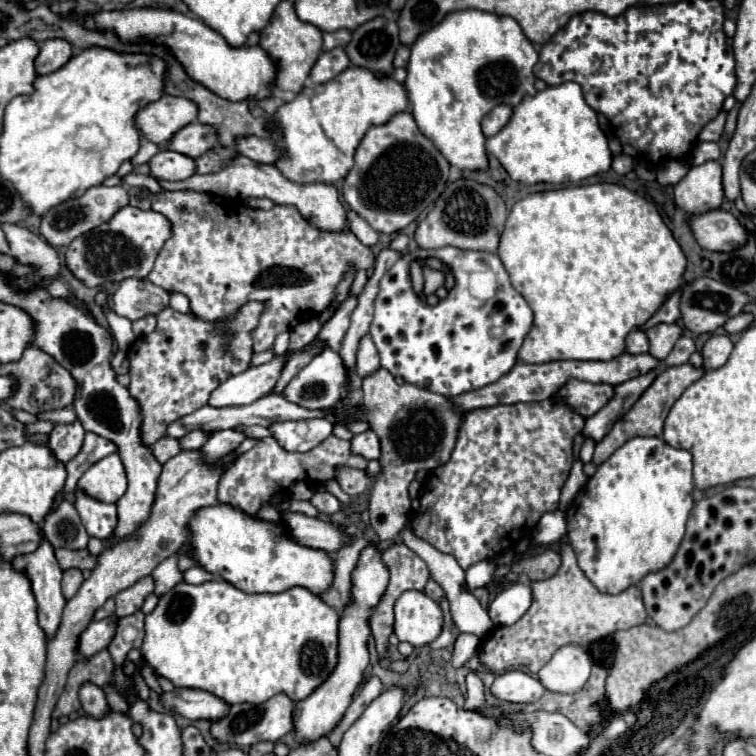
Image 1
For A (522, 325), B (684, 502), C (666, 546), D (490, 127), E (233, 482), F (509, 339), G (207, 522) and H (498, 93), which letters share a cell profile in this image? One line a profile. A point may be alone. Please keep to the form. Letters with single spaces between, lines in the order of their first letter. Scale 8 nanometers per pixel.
A F
B C
D
E
G
H

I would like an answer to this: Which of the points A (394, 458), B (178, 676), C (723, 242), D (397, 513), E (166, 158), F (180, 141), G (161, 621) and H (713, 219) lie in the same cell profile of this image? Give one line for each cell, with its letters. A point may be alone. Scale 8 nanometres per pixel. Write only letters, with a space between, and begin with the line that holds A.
A D
B G
C H
E
F

